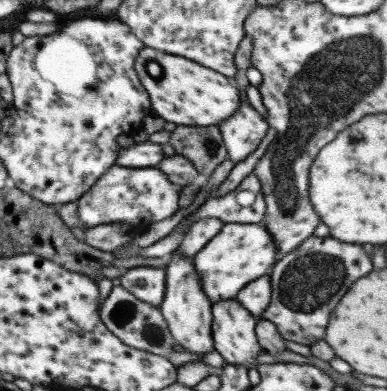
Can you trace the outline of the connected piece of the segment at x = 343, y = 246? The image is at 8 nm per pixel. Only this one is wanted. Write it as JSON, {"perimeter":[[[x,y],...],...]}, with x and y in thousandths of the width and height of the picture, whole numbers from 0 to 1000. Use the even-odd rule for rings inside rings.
{"perimeter":[[[806,601],[700,680],[698,772],[667,816],[708,826],[729,867],[801,887],[806,875],[832,870],[853,798],[894,737],[956,691],[956,660],[930,629]]]}

